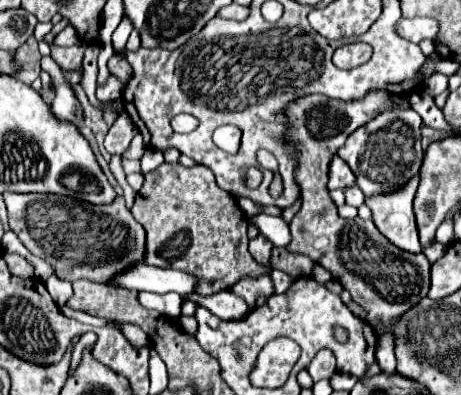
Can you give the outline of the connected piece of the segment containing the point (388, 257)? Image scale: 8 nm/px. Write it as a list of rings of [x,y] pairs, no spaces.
[[[372,91],[360,101],[344,103],[338,99],[328,99],[322,95],[310,95],[290,103],[288,115],[292,121],[292,129],[288,131],[290,137],[300,141],[300,161],[296,169],[296,179],[302,187],[302,207],[294,215],[290,223],[292,241],[286,245],[290,253],[300,253],[310,257],[314,263],[322,265],[332,277],[350,291],[352,299],[366,311],[366,321],[380,321],[384,333],[378,335],[376,343],[376,359],[378,365],[390,373],[396,367],[394,359],[394,341],[392,327],[396,319],[412,309],[420,299],[428,295],[430,289],[430,261],[424,253],[408,253],[392,247],[372,221],[364,221],[356,217],[356,221],[348,221],[338,215],[338,207],[334,205],[330,191],[328,191],[328,167],[332,157],[338,149],[346,143],[348,135],[362,127],[364,123],[372,121],[380,111],[390,107],[390,93],[388,91]]]

